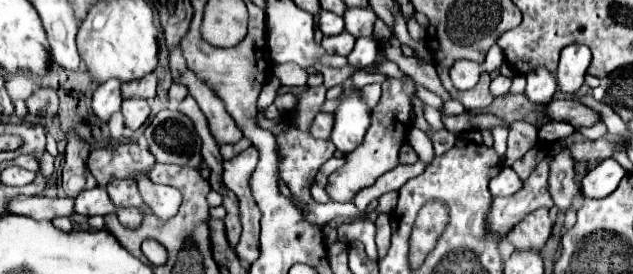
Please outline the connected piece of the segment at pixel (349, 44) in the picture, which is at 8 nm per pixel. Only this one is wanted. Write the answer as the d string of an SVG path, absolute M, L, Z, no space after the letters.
M342 31L340 35L332 35L332 37L324 37L322 45L326 47L328 53L338 53L338 55L348 55L354 49L356 37L350 35L348 31Z

